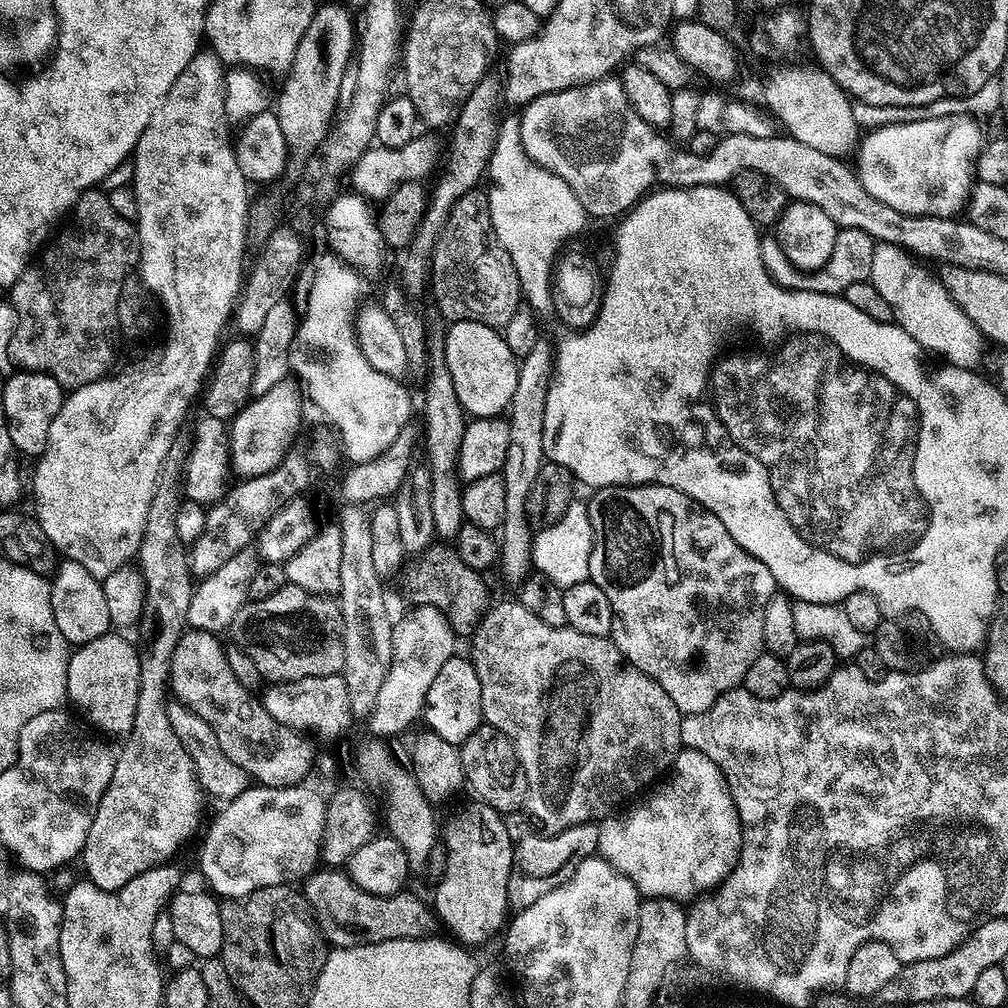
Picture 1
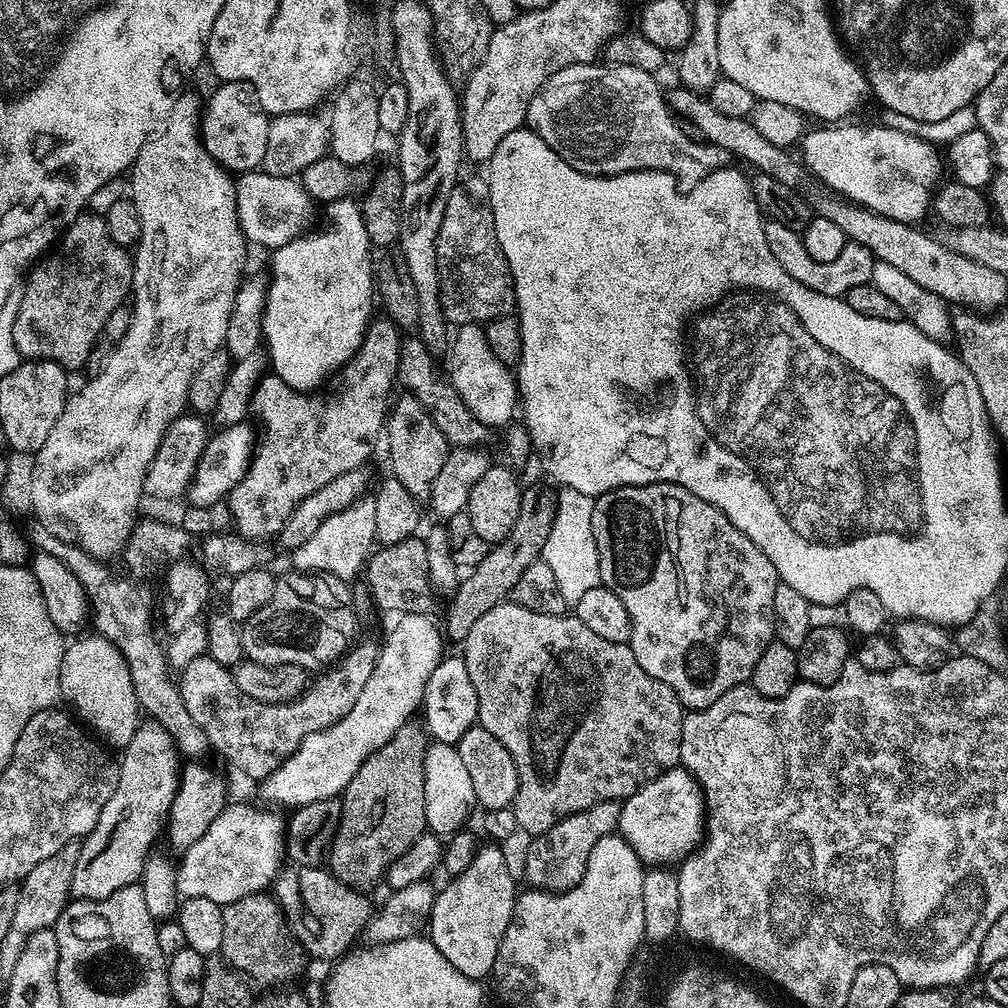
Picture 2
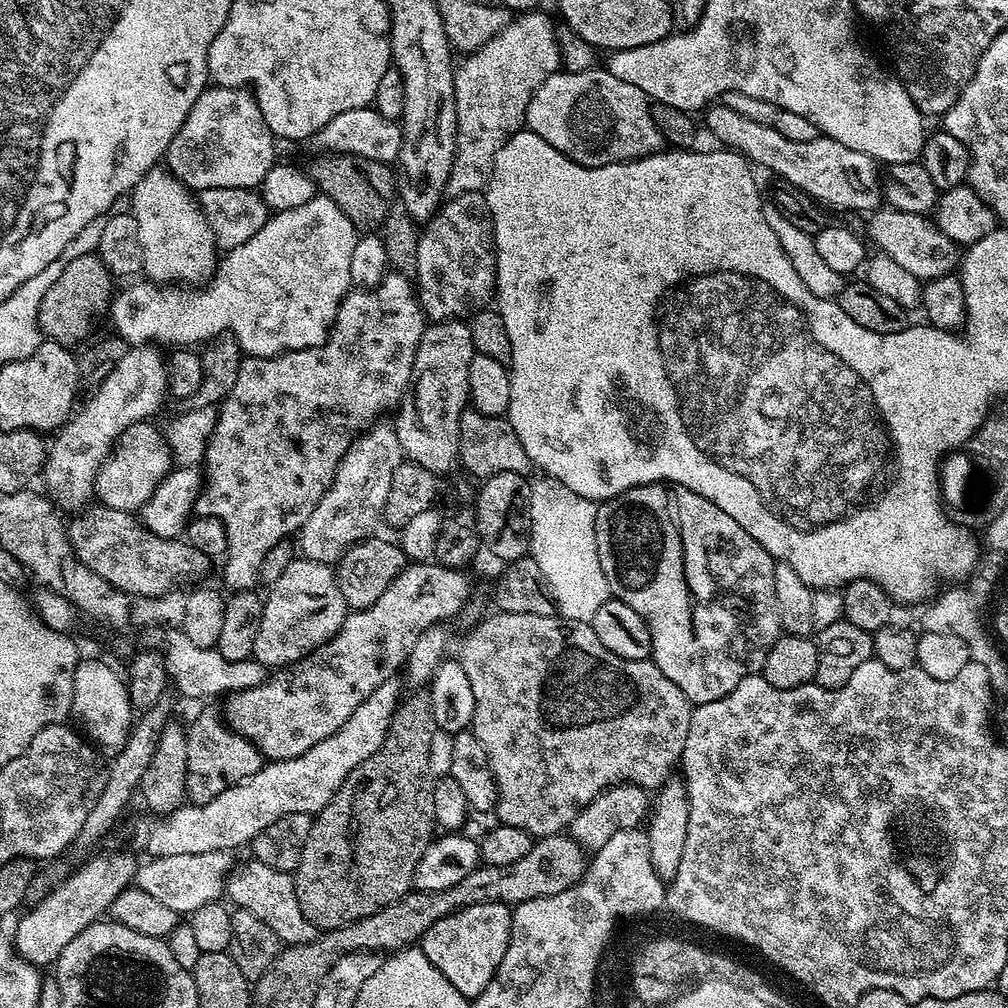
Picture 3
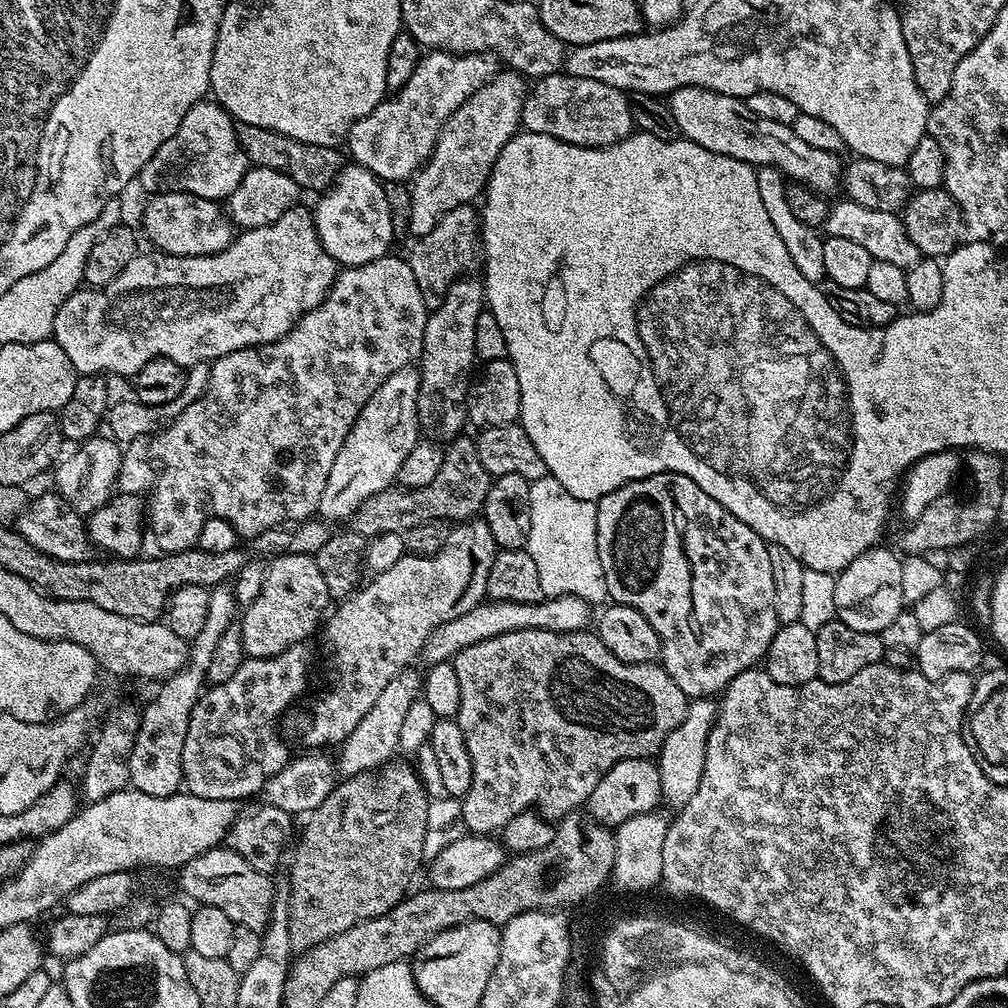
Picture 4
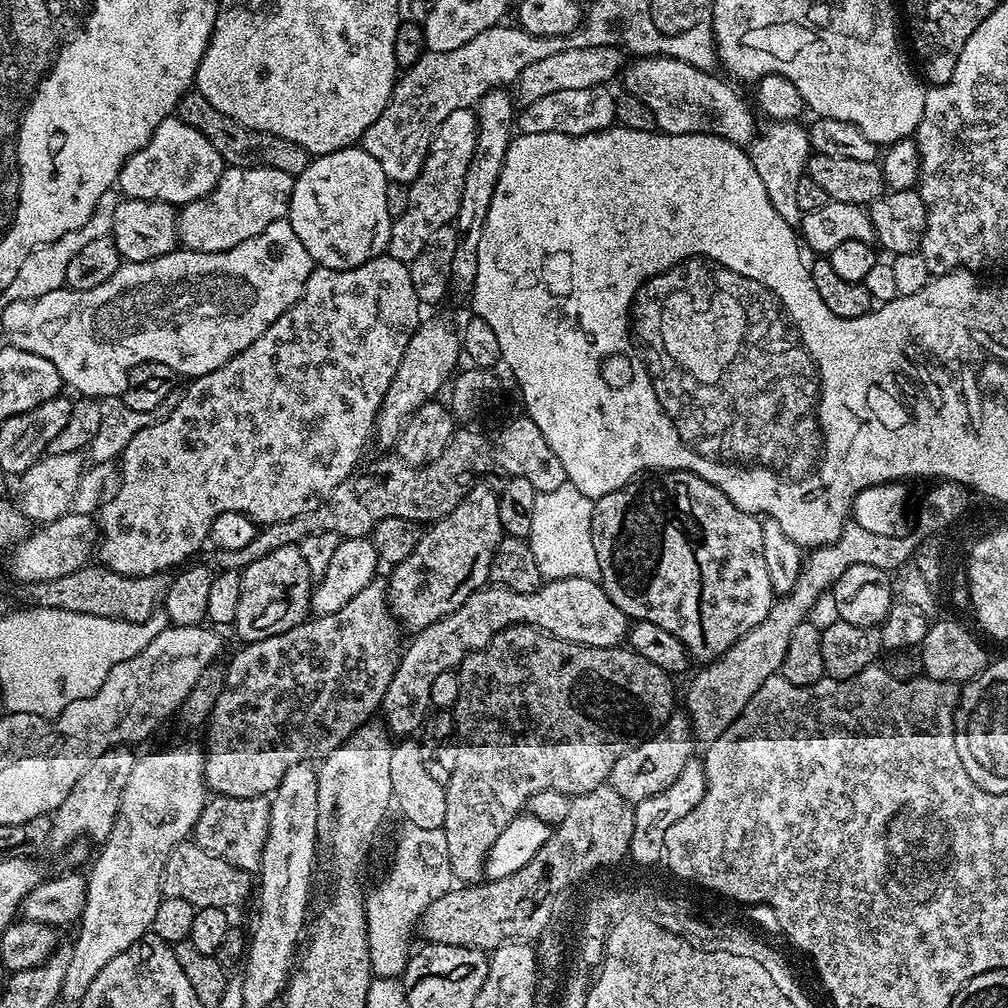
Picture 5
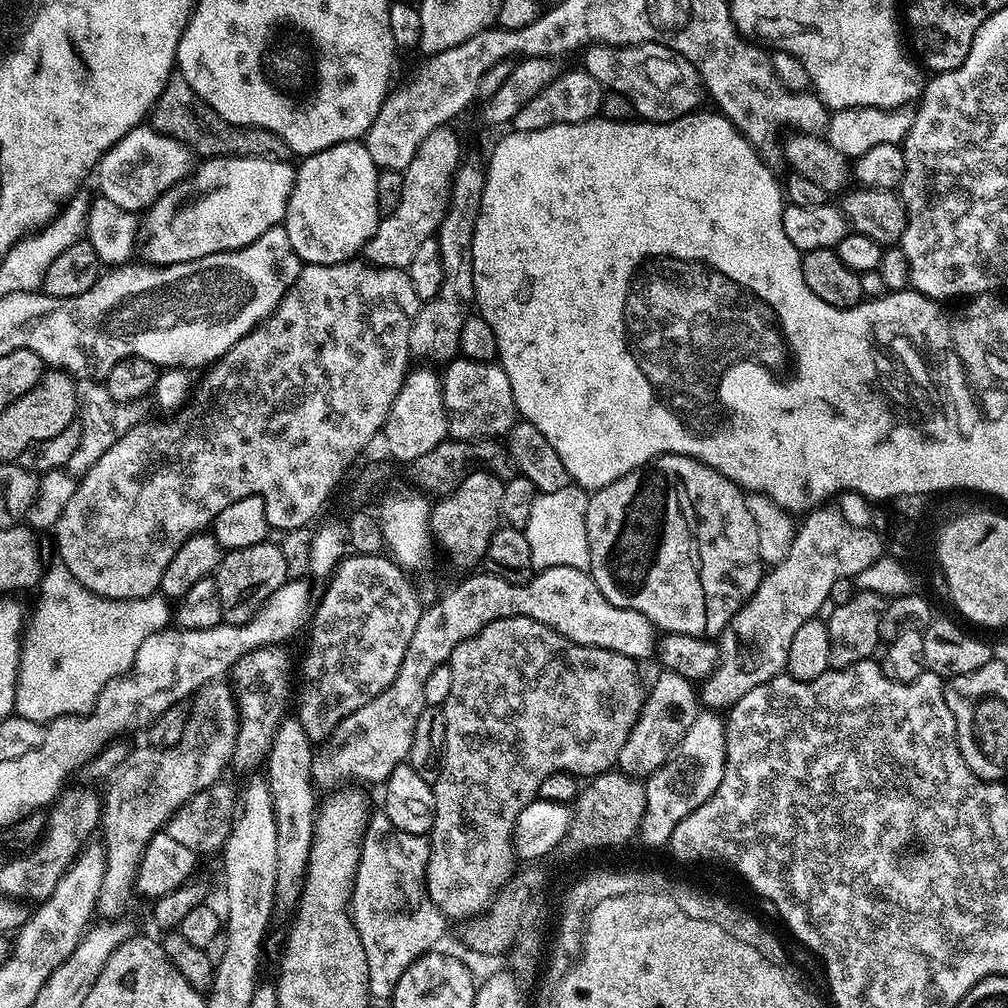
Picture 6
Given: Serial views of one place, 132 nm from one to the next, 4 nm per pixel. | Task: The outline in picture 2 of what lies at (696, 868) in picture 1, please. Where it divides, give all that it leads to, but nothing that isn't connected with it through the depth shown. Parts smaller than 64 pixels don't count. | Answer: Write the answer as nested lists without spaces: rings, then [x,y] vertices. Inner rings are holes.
[[[683,766],[668,768],[620,804],[618,835],[648,866],[676,866],[700,847],[706,831],[706,809],[700,783]]]

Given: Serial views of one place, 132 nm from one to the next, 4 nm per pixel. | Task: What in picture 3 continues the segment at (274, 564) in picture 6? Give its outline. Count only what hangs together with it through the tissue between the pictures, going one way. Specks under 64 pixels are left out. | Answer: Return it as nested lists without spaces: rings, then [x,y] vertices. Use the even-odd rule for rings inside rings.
[[[307,558],[293,559],[282,578],[267,589],[252,656],[265,666],[293,664],[327,642],[342,626],[349,611],[336,580],[330,575],[329,565]]]

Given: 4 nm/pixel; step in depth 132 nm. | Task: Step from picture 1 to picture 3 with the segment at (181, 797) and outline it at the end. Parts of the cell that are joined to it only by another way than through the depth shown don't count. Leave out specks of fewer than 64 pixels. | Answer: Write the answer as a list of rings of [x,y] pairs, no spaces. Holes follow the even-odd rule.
[[[104,852],[101,856],[92,857],[86,864],[82,865],[73,876],[68,876],[60,885],[53,887],[43,898],[39,899],[30,912],[16,924],[16,936],[14,932],[14,947],[16,952],[26,962],[37,966],[51,965],[66,950],[66,945],[74,942],[82,930],[86,930],[91,924],[96,923],[111,909],[114,898],[122,894],[124,888],[133,883],[138,867],[137,861],[132,861],[128,852]]]

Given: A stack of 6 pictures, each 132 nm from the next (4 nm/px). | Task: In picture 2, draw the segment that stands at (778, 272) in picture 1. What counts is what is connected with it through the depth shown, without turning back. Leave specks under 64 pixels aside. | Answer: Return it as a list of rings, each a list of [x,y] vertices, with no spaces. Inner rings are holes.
[[[772,222],[767,225],[768,241],[770,242],[770,254],[781,264],[782,270],[794,278],[794,282],[802,282],[810,290],[818,294],[827,296],[847,297],[854,286],[862,286],[871,281],[876,265],[876,257],[866,246],[861,244],[845,243],[842,254],[834,262],[818,262],[815,258],[810,258],[810,253],[804,245],[804,237],[801,233],[796,232],[787,224]]]

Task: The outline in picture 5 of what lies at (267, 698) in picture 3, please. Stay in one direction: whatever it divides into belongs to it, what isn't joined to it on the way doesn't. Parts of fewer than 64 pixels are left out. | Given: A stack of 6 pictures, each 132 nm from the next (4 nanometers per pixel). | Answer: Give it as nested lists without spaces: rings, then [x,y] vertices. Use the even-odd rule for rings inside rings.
[[[483,487],[471,488],[450,514],[431,521],[421,531],[414,554],[391,569],[392,577],[386,580],[388,606],[405,633],[421,632],[446,614],[454,614],[470,594],[489,583],[490,558],[506,533],[498,518],[497,493]]]

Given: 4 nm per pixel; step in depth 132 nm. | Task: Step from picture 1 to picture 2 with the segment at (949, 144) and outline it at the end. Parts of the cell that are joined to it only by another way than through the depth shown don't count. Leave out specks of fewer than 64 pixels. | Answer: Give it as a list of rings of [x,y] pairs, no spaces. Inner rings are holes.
[[[844,122],[839,126],[816,126],[816,129],[805,131],[802,141],[802,149],[804,148],[804,156],[802,155],[802,163],[809,173],[825,188],[839,194],[845,200],[851,200],[854,204],[860,204],[863,208],[869,208],[871,212],[882,214],[886,218],[894,218],[903,224],[915,225],[924,215],[929,215],[930,209],[934,204],[934,193],[941,183],[940,164],[942,168],[942,156],[936,153],[936,148],[932,144],[927,144],[924,140],[919,140],[916,136],[911,136],[908,132],[903,132],[900,128],[863,128],[860,124],[852,124],[853,122]]]

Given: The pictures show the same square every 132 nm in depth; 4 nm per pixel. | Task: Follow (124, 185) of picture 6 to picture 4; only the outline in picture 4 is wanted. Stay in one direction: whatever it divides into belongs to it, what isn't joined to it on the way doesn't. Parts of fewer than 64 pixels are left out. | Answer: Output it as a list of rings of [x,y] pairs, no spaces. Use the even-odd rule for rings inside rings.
[[[208,98],[201,100],[180,119],[178,130],[158,146],[154,158],[142,166],[138,184],[148,194],[184,192],[217,202],[227,201],[250,167],[248,155],[236,137],[237,127],[237,121],[221,104]]]

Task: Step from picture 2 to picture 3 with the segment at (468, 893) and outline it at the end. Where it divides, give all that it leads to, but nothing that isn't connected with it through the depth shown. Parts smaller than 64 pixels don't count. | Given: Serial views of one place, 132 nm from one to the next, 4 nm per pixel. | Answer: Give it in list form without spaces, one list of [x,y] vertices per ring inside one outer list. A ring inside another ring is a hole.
[[[500,902],[470,904],[434,922],[434,926],[424,932],[418,947],[446,974],[446,982],[450,982],[458,994],[475,998],[490,986],[490,978],[494,978],[502,954],[506,954],[512,933],[512,914],[513,909]]]

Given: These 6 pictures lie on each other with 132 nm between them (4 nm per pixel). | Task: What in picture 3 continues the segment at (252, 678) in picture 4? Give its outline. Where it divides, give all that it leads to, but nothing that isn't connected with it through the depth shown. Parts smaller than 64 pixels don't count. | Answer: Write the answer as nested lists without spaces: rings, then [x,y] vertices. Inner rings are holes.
[[[203,710],[186,728],[186,796],[194,804],[210,802],[222,790],[248,780],[262,767],[260,751],[245,736],[233,732],[217,713],[216,716]]]

